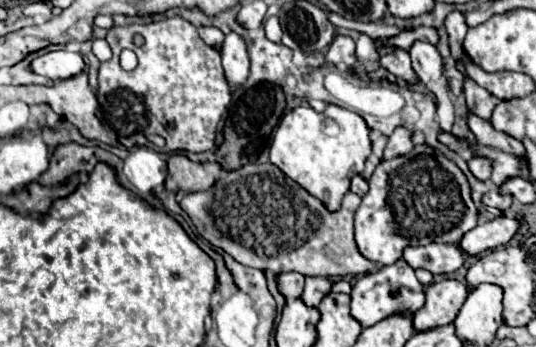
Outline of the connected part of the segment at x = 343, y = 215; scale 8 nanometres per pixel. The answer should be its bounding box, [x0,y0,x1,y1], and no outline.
[180,164,378,276]

